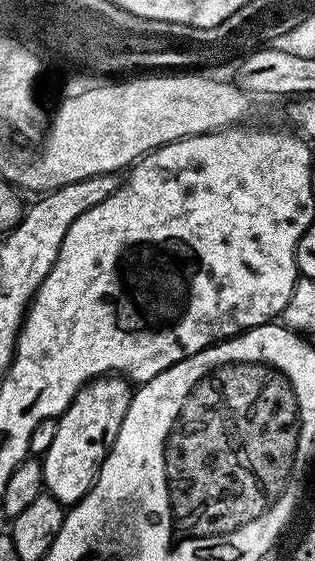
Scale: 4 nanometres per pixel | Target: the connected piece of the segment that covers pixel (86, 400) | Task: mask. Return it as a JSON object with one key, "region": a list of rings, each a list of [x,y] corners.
{"region":[[[107,375],[85,384],[71,405],[57,419],[55,441],[40,460],[44,490],[63,505],[78,503],[93,488],[103,461],[109,456],[115,437],[127,417],[129,402],[133,399],[130,380]]]}

